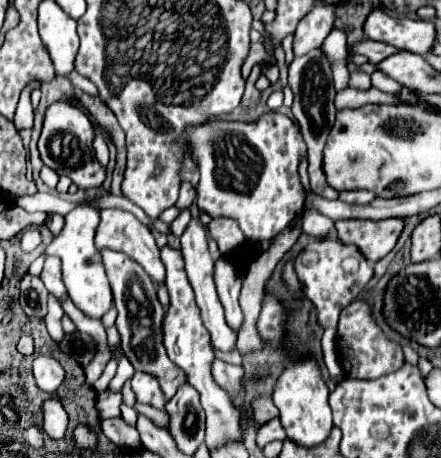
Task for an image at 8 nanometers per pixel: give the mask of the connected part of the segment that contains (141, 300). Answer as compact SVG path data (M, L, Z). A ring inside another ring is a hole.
M100 251L100 253L114 293L114 307L118 311L116 329L120 333L122 351L136 371L148 371L154 377L158 377L165 397L171 399L178 391L178 387L186 383L188 375L178 365L170 363L166 349L162 345L164 309L156 297L156 287L152 285L152 279L146 275L146 271L142 271L142 267L134 263L134 259L130 259L128 255L122 255L120 251Z

